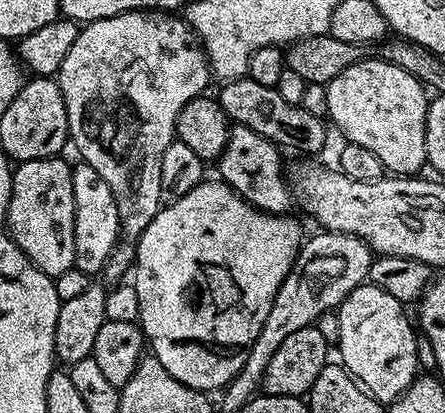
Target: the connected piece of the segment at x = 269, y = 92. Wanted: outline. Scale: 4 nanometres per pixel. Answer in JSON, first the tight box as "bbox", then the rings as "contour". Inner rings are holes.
{"bbox":[216,77,327,157],"contour":[[[248,77],[223,82],[221,87],[222,92],[217,92],[216,98],[231,124],[244,125],[252,129],[252,133],[260,133],[260,137],[278,144],[279,148],[291,147],[294,151],[303,151],[306,154],[303,156],[306,157],[317,156],[314,155],[317,151],[325,149],[327,120],[323,117],[312,117],[308,109],[297,103],[284,101],[277,87],[259,85]]]}

